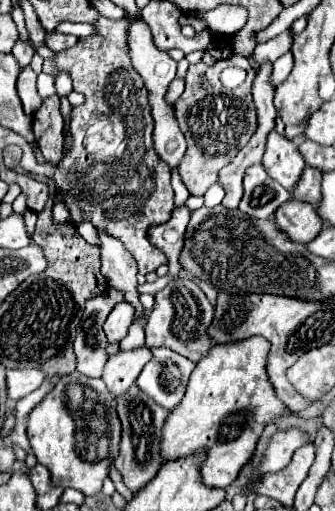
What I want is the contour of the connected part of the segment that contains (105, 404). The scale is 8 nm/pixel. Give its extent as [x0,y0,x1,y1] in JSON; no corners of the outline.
[28,371,122,495]

